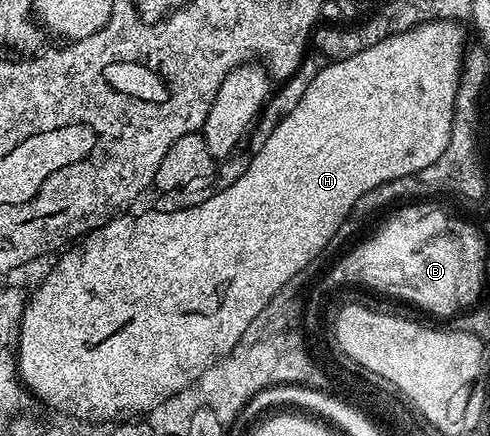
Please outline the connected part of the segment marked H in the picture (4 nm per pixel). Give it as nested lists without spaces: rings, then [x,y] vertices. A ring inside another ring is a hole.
[[[429,19],[424,23],[419,23],[417,27],[413,27],[409,31],[398,32],[394,36],[385,37],[384,41],[379,41],[376,45],[356,53],[356,57],[348,57],[328,64],[324,69],[320,69],[320,73],[316,73],[316,77],[312,79],[312,83],[308,85],[308,89],[304,91],[303,96],[296,101],[296,105],[291,112],[280,120],[272,133],[269,134],[268,139],[256,147],[255,155],[252,157],[250,155],[248,162],[245,164],[243,175],[232,182],[232,185],[224,187],[222,191],[209,197],[208,201],[204,201],[203,204],[198,204],[194,208],[180,209],[179,211],[170,211],[168,213],[156,212],[150,209],[147,210],[147,215],[138,216],[126,215],[130,213],[119,213],[107,221],[103,227],[98,227],[95,231],[88,232],[87,235],[81,236],[77,242],[70,245],[75,245],[75,247],[67,246],[65,248],[67,251],[59,257],[58,264],[43,277],[42,284],[34,292],[29,292],[26,308],[23,309],[23,319],[16,346],[16,371],[21,381],[29,381],[34,387],[34,391],[42,391],[45,399],[60,401],[64,406],[72,408],[77,415],[89,415],[90,417],[96,413],[98,415],[115,415],[117,411],[121,414],[128,414],[132,409],[148,407],[148,401],[152,401],[158,406],[166,398],[170,398],[182,391],[182,383],[189,381],[193,375],[198,375],[198,371],[202,371],[202,367],[206,367],[206,363],[210,363],[210,359],[214,359],[214,355],[222,355],[222,351],[226,351],[226,347],[230,347],[230,343],[234,343],[234,339],[238,339],[238,335],[242,335],[242,327],[246,327],[246,323],[250,323],[250,319],[254,319],[254,315],[258,315],[258,311],[262,309],[262,303],[266,303],[266,299],[270,299],[270,295],[274,295],[275,289],[282,287],[282,283],[286,283],[286,279],[290,275],[294,275],[294,271],[298,271],[298,267],[302,267],[302,263],[306,263],[306,259],[310,259],[310,255],[314,255],[314,251],[318,251],[318,247],[322,247],[322,243],[330,243],[330,231],[334,231],[334,227],[338,227],[339,221],[345,222],[351,218],[352,213],[350,213],[350,210],[354,206],[356,208],[359,206],[363,196],[375,192],[379,184],[385,185],[397,179],[421,176],[422,171],[428,169],[428,165],[436,162],[440,157],[440,153],[444,153],[444,149],[448,149],[448,141],[452,133],[452,121],[454,120],[454,102],[456,101],[456,93],[460,90],[459,83],[463,69],[463,55],[468,46],[468,39],[462,36],[462,27],[461,22],[453,19]]]

